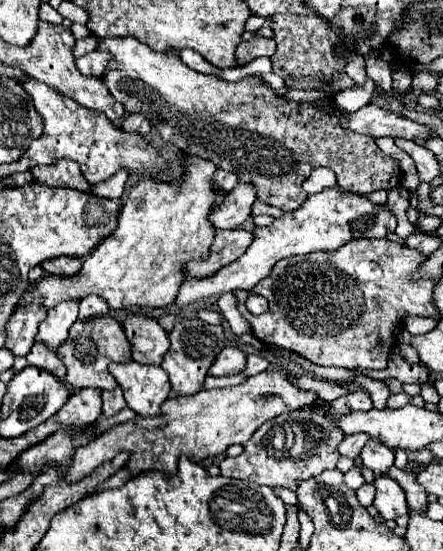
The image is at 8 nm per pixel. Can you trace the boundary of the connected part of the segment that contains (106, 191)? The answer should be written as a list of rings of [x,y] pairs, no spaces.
[[[124,170],[120,174],[114,174],[108,182],[102,182],[100,186],[92,186],[92,194],[102,196],[102,198],[112,198],[118,200],[124,192],[124,182],[126,182],[128,174],[124,174]]]

